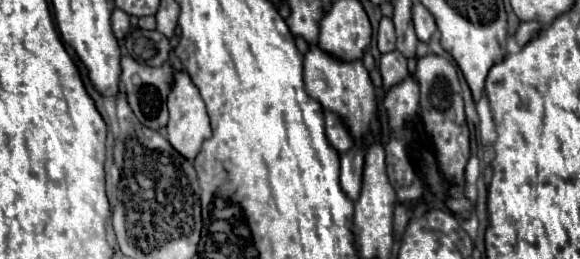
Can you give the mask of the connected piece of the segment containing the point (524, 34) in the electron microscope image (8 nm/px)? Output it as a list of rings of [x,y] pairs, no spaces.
[[[537,21],[522,22],[515,33],[515,39],[520,45],[528,43],[542,29]]]

